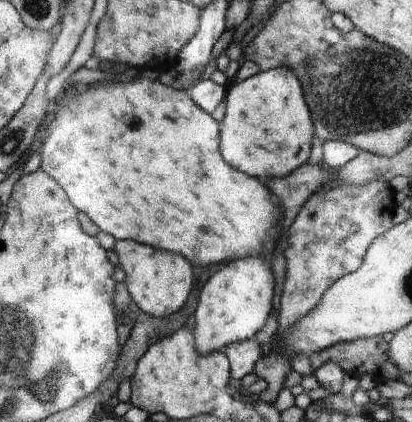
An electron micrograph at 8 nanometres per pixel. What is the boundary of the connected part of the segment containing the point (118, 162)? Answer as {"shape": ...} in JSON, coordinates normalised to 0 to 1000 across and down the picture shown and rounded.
{"shape":[[[342,164],[340,180],[316,194],[243,192],[216,201],[189,199],[170,206],[165,225],[153,230],[155,242],[129,249],[131,284],[119,296],[102,336],[92,344],[100,400],[150,443],[187,500],[209,507],[243,547],[252,545],[282,566],[316,566],[381,590],[413,592],[413,597],[442,602],[461,626],[485,626],[485,630],[529,626],[529,621],[558,616],[568,607],[583,607],[583,611],[621,607],[631,597],[631,583],[655,569],[650,555],[680,517],[675,488],[660,483],[660,474],[655,474],[655,450],[646,441],[636,450],[636,431],[626,422],[607,422],[607,417],[587,412],[583,403],[558,398],[544,384],[532,353],[534,294],[515,280],[512,270],[495,265],[449,213],[393,199],[383,192],[383,180],[383,164]]]}

